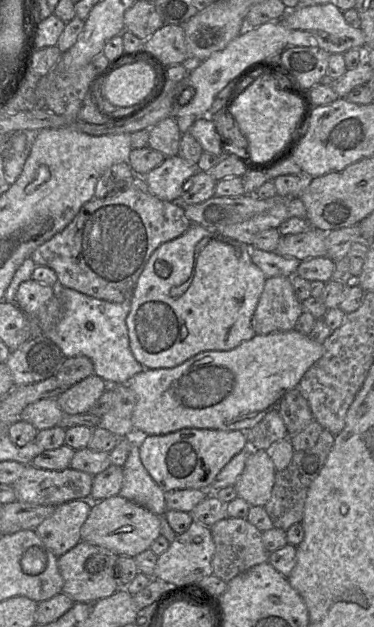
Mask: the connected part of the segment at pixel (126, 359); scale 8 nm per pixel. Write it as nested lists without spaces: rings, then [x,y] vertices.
[[[55,287],[62,305],[62,318],[49,332],[41,334],[41,327],[31,320],[32,336],[44,335],[53,341],[65,358],[85,356],[93,364],[93,374],[110,385],[127,384],[144,367],[134,358],[130,346],[126,318],[131,303],[114,303],[96,299],[67,287]]]

